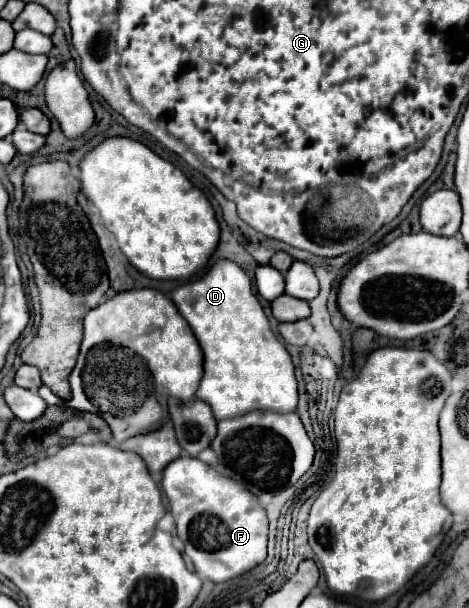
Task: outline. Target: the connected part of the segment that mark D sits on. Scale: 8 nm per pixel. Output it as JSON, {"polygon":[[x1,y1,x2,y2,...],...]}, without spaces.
{"polygon":[[217,261,203,277,173,289,171,299,177,305,183,319,191,325,205,353,205,375,197,389,197,399,211,405,211,411,215,413,217,421,241,417,251,411,275,411,275,413,297,411,299,393,297,393,297,379,295,379,295,367,291,355,271,331,269,319,263,313,263,307,253,293,251,281,237,263]]}

